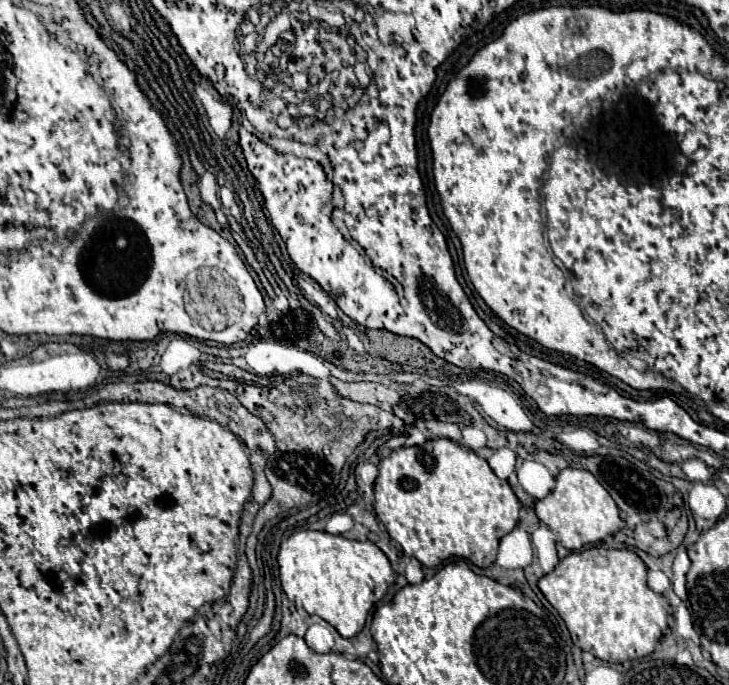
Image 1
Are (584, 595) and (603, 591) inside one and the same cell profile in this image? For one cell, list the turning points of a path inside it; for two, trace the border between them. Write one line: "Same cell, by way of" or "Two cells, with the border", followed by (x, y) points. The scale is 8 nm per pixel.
Same cell, by way of (592, 591)

